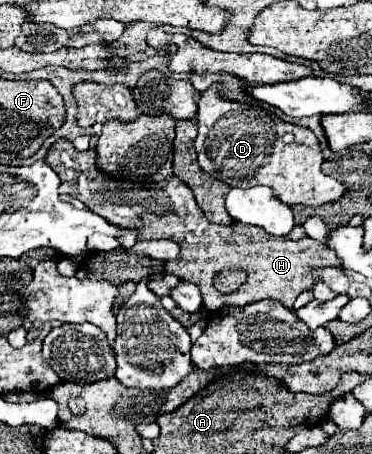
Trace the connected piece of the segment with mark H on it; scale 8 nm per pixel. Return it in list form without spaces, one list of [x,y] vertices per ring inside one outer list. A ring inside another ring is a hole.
[[[57,139],[47,151],[45,163],[51,165],[53,171],[59,175],[61,195],[81,199],[91,211],[117,227],[139,227],[139,239],[173,239],[175,243],[179,243],[181,255],[174,261],[166,262],[164,271],[177,275],[183,281],[195,283],[201,289],[207,311],[217,311],[225,305],[247,305],[261,299],[275,299],[281,301],[285,307],[293,307],[297,295],[311,289],[313,281],[319,279],[311,273],[311,269],[341,267],[333,251],[311,237],[295,241],[289,237],[273,237],[261,227],[249,227],[243,223],[217,225],[207,221],[189,185],[175,177],[161,181],[159,185],[155,185],[155,189],[125,189],[119,185],[117,179],[105,175],[105,171],[97,167],[95,149],[77,151],[73,141],[69,139]],[[49,155],[53,155],[53,163],[49,163]],[[225,267],[239,267],[247,275],[247,281],[231,295],[221,295],[215,289],[215,277]]]

